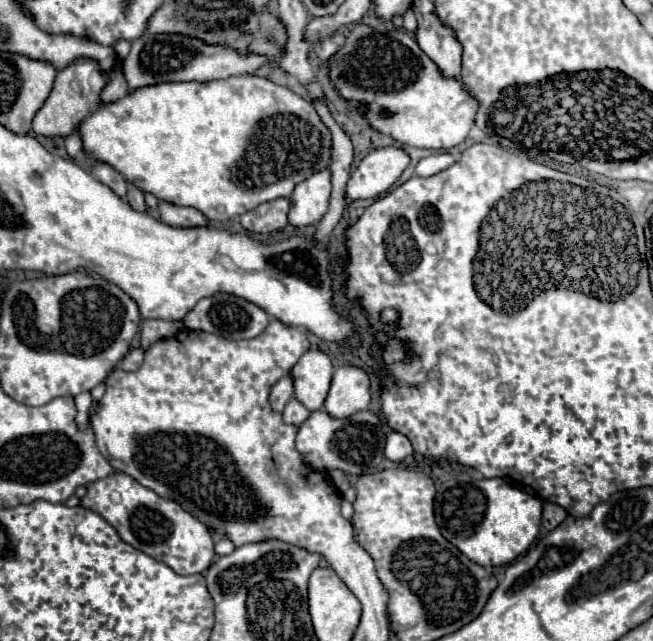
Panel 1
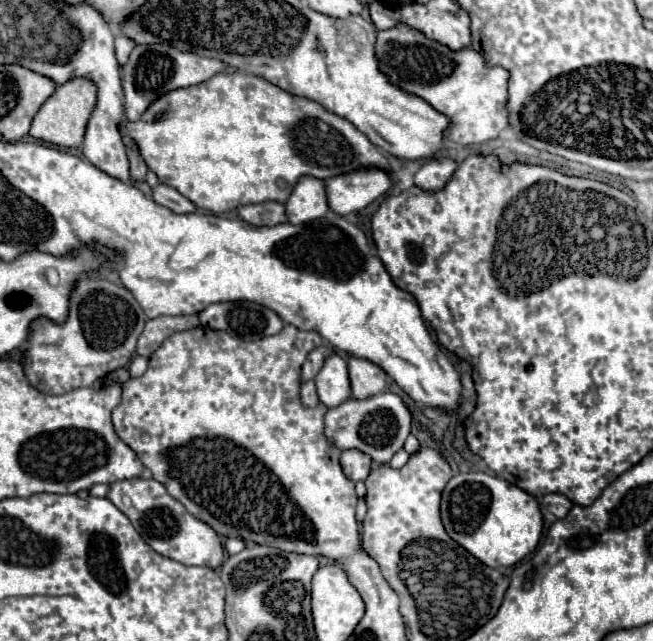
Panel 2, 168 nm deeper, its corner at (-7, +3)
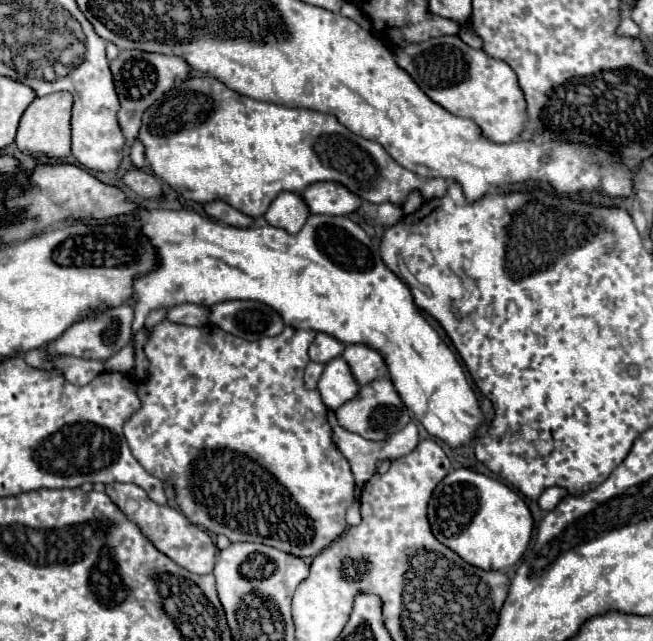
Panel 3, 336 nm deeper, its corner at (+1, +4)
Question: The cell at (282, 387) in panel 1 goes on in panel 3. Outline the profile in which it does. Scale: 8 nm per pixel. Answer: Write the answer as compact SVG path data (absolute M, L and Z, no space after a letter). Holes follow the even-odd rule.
M317 333L315 341L309 347L309 359L315 363L327 363L335 357L339 357L343 353L345 345L339 343L337 339L325 335L325 333Z

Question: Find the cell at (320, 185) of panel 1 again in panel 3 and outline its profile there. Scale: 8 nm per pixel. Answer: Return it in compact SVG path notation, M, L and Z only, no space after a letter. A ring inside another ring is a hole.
M283 191L271 203L271 207L267 209L267 213L263 217L273 227L281 227L287 233L297 233L309 215L311 215L309 207L299 193Z

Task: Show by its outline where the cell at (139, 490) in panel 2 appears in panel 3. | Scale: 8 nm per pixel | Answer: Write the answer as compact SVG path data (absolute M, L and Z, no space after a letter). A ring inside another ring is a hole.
M115 483L111 489L107 485L105 493L127 515L127 519L133 521L141 529L141 533L161 553L165 553L169 559L173 559L179 567L183 567L183 569L187 569L191 573L199 573L199 575L205 575L205 573L213 571L215 555L217 555L215 543L211 541L207 531L193 525L179 509L173 509L169 505L157 505L155 501L149 499L149 495L139 485L133 485L133 483Z

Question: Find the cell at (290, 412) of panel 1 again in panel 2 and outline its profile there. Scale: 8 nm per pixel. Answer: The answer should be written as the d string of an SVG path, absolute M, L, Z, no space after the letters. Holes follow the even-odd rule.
M309 380L301 386L301 400L305 406L317 406L319 398L317 398L317 388L315 388L313 380Z

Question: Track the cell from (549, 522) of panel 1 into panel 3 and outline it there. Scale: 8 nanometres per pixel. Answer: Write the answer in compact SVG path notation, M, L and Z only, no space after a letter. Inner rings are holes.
M549 487L543 491L543 495L537 499L539 507L543 511L553 511L557 507L557 503L567 495L567 489L561 489L561 487Z

